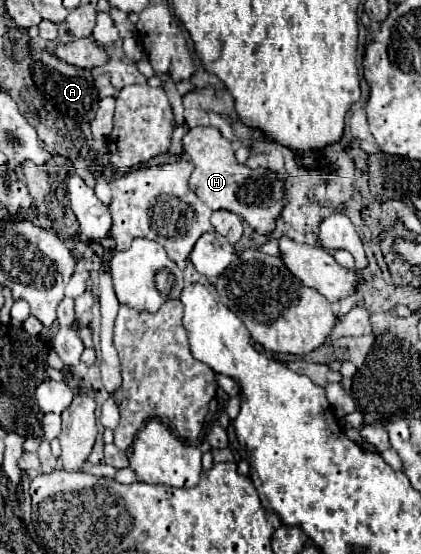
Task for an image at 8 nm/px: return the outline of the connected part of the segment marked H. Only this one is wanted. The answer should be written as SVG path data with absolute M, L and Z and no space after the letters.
M215 127L189 129L183 135L183 149L191 157L191 163L195 165L189 179L189 187L209 209L233 211L263 235L275 229L275 219L281 215L285 199L283 195L273 195L273 183L269 171L237 165L231 143Z

